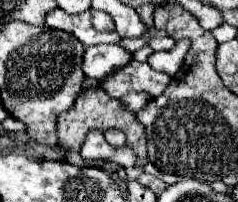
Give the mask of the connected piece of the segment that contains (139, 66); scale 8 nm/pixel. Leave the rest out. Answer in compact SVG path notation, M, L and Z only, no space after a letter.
M134 60L126 68L118 70L114 76L106 78L102 82L102 88L112 98L122 98L130 90L136 90L136 92L144 90L144 92L150 92L152 96L160 96L166 90L170 80L172 78L168 74L152 70L148 62Z

